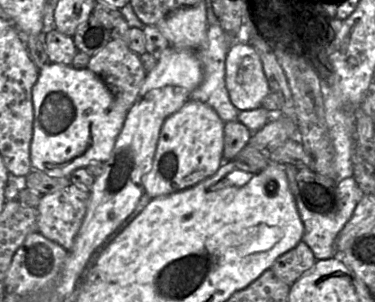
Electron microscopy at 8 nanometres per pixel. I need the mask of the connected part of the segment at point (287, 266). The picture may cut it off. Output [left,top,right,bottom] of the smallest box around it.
[271,241,316,286]

